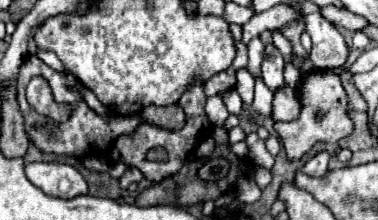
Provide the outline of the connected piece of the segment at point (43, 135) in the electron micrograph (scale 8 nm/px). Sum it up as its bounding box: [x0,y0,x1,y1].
[18,56,142,156]

